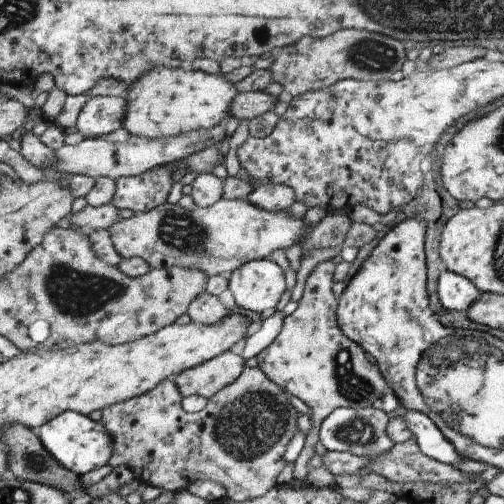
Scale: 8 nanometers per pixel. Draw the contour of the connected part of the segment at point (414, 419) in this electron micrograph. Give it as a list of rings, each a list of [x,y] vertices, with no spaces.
[[[408,411],[403,417],[420,450],[426,456],[448,465],[462,463],[462,456],[426,414],[420,411]]]

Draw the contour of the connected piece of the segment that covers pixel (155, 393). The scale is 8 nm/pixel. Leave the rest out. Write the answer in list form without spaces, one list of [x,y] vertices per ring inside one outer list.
[[[247,367],[244,371],[242,377],[238,381],[234,382],[230,386],[227,386],[222,392],[216,394],[215,397],[210,399],[210,404],[199,413],[190,414],[186,407],[184,406],[185,396],[180,387],[177,386],[176,382],[171,382],[170,380],[162,382],[158,388],[152,390],[152,392],[147,392],[142,396],[133,398],[132,400],[124,401],[121,403],[116,403],[115,405],[109,406],[103,410],[102,422],[104,426],[108,428],[108,432],[115,438],[116,452],[111,460],[111,465],[115,468],[118,466],[128,466],[134,469],[138,480],[146,482],[150,486],[163,487],[166,490],[176,490],[180,491],[182,489],[187,489],[188,486],[196,482],[196,480],[214,480],[219,484],[222,484],[227,490],[228,496],[232,497],[238,502],[252,501],[256,498],[266,496],[268,492],[278,485],[278,480],[280,480],[280,474],[282,470],[288,465],[287,460],[287,447],[291,444],[292,440],[296,436],[299,428],[299,418],[300,412],[298,408],[292,404],[292,393],[289,393],[283,386],[278,386],[274,380],[270,379],[270,376],[259,367]]]

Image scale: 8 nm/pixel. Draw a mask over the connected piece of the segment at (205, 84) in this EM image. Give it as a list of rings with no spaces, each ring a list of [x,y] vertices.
[[[158,66],[130,85],[126,94],[128,110],[124,128],[134,136],[151,139],[172,138],[196,130],[211,130],[232,115],[232,106],[241,94],[239,86],[222,74]]]

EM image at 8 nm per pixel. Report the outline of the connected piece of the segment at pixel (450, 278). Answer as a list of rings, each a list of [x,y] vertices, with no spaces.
[[[450,270],[440,272],[438,278],[438,300],[446,310],[468,310],[472,302],[478,300],[481,290],[468,278]]]

